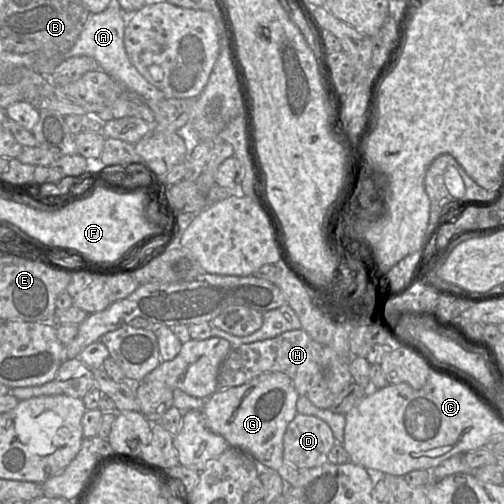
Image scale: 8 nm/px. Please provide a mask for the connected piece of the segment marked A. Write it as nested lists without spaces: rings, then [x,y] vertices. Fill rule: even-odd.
[[[112,3],[104,11],[89,15],[81,33],[79,34],[74,46],[63,55],[63,60],[71,57],[89,56],[94,58],[99,69],[108,74],[124,88],[133,91],[145,100],[161,100],[164,93],[149,83],[131,63],[125,46],[124,31],[127,16],[117,3]]]

